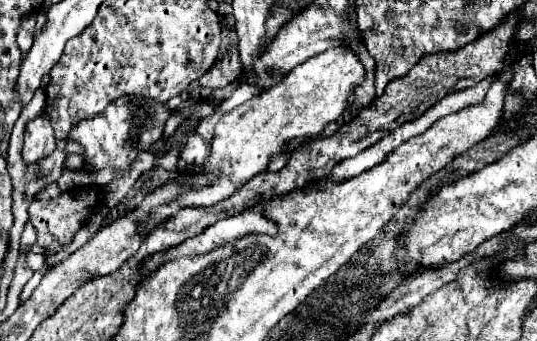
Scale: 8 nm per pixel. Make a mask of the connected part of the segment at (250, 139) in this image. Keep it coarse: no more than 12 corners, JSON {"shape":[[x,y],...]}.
{"shape":[[349,46],[305,60],[225,114],[199,170],[211,188],[151,210],[213,206],[285,140],[343,116],[367,72]]}

